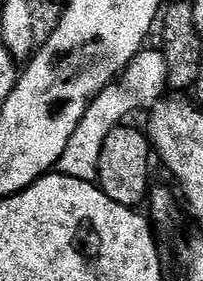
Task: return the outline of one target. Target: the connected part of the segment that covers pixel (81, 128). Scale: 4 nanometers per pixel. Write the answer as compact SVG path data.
M151 46L137 51L118 79L107 84L92 99L86 114L82 114L82 122L78 122L78 130L74 130L66 150L62 150L62 158L58 158L55 171L70 178L95 181L98 174L98 158L102 158L102 145L106 142L110 130L121 127L122 122L127 121L124 119L135 112L151 110L157 102L165 99L167 88L166 58L162 58L162 54Z

